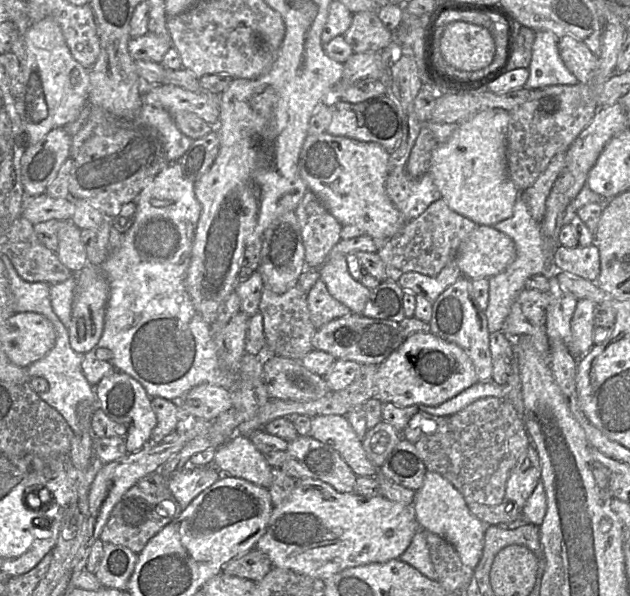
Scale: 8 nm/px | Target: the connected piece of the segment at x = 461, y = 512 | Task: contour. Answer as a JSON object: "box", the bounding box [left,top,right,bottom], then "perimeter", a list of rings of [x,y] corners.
{"box":[413,470,486,572],"perimeter":[[[427,470],[422,487],[415,491],[413,511],[420,528],[450,543],[462,563],[473,572],[482,556],[486,525],[471,513],[460,492],[443,476]]]}

